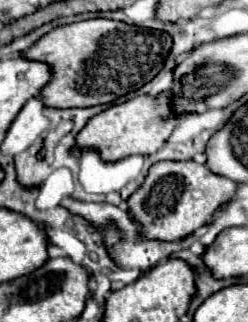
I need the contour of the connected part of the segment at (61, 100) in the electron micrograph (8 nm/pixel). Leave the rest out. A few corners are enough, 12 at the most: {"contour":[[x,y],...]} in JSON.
{"contour":[[125,22],[57,26],[47,108],[111,104],[153,80],[171,36]]}

